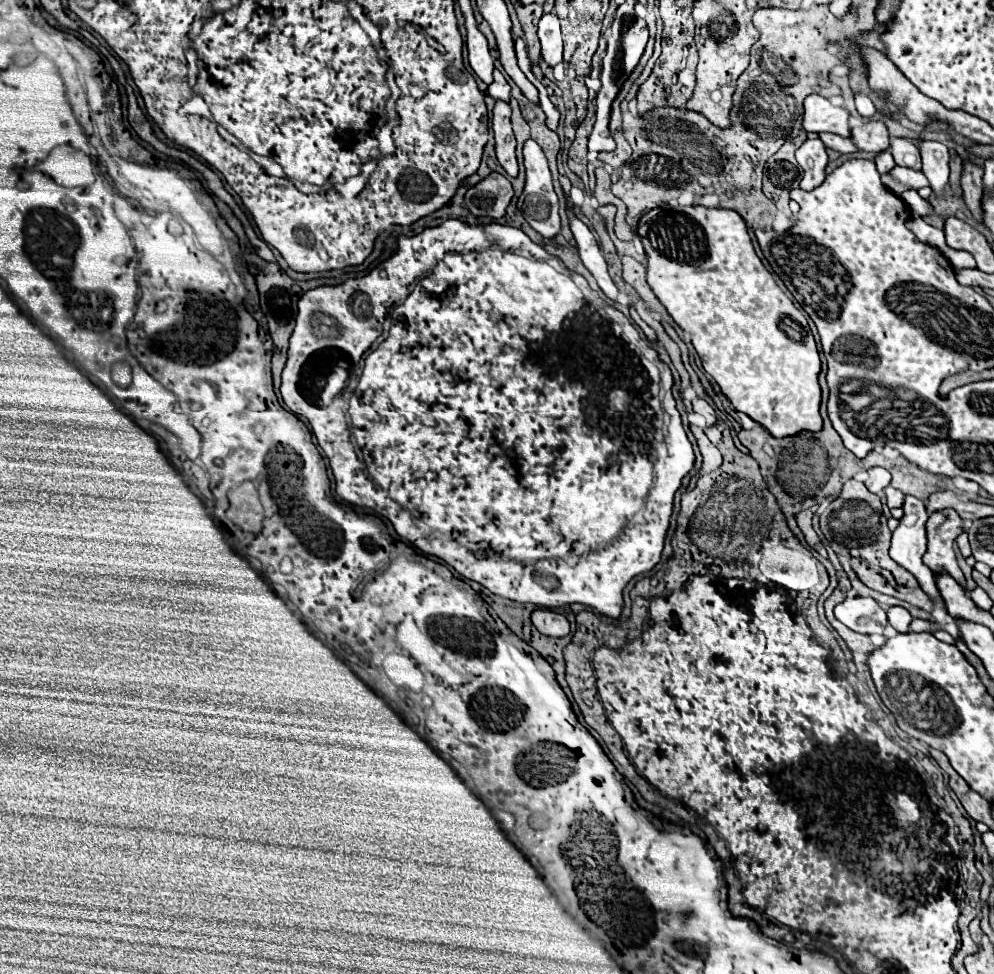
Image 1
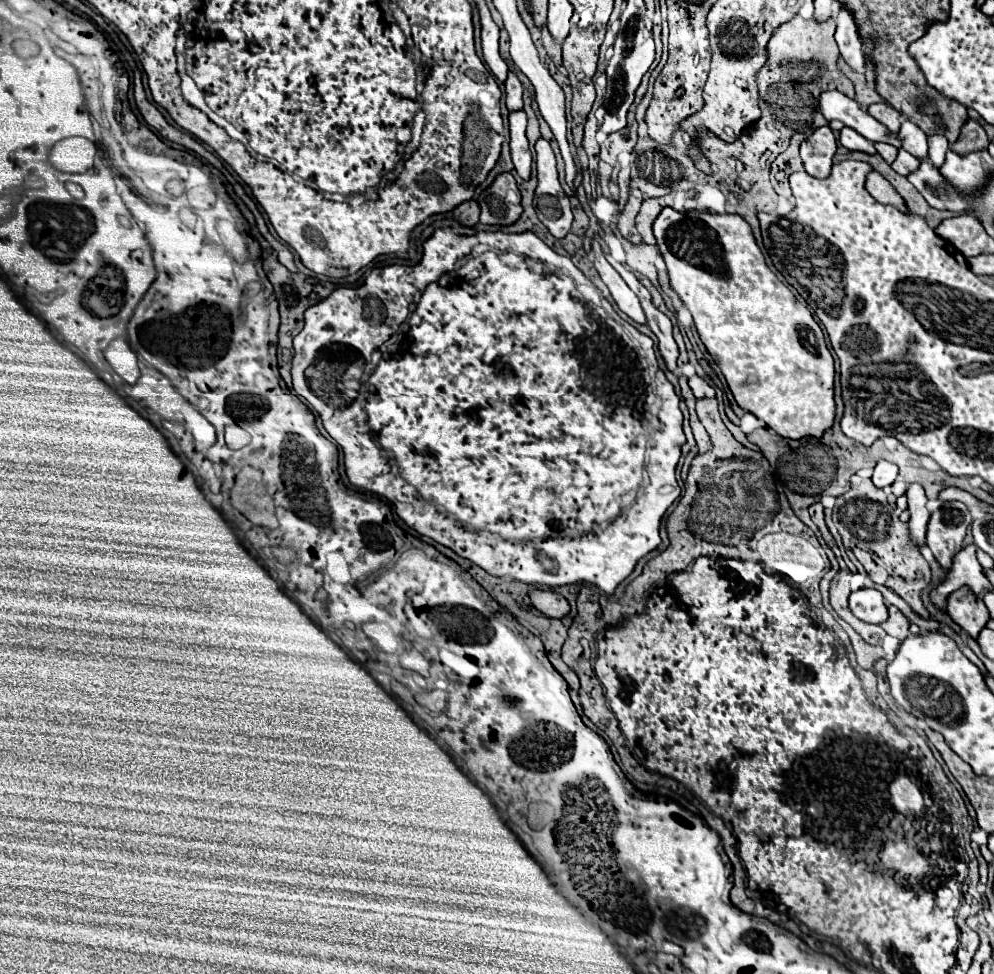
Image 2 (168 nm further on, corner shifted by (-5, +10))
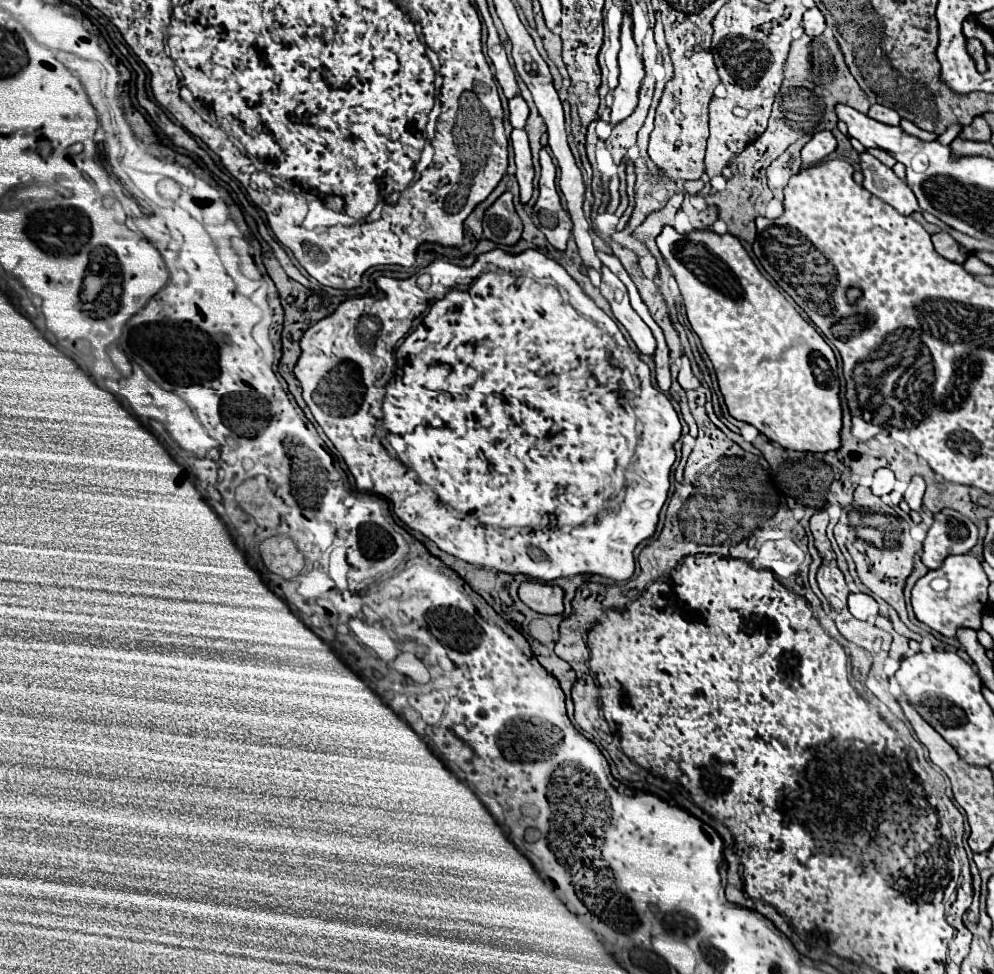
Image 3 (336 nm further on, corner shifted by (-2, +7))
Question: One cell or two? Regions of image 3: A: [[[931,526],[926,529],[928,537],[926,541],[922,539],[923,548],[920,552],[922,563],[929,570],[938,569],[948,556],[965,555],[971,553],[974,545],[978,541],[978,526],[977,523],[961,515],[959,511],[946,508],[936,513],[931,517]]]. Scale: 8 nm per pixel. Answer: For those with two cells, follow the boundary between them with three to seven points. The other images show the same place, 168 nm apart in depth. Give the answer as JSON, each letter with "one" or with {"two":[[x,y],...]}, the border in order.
{"A":"one"}

